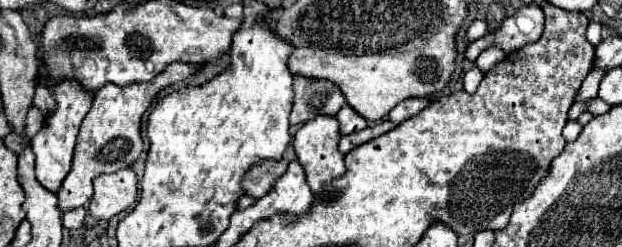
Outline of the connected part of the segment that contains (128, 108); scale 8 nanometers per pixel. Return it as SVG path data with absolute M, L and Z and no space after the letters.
M171 62L161 74L157 74L149 82L133 82L129 86L115 86L115 84L105 84L101 90L95 92L93 108L85 116L79 136L77 136L77 148L73 156L73 166L67 178L63 180L61 190L57 192L57 208L63 212L69 212L73 208L85 206L91 196L93 196L93 178L107 174L107 172L117 172L121 168L131 166L139 154L143 152L143 140L141 140L141 118L151 106L153 98L171 84L177 84L181 80L191 78L197 72L193 64L187 62Z

